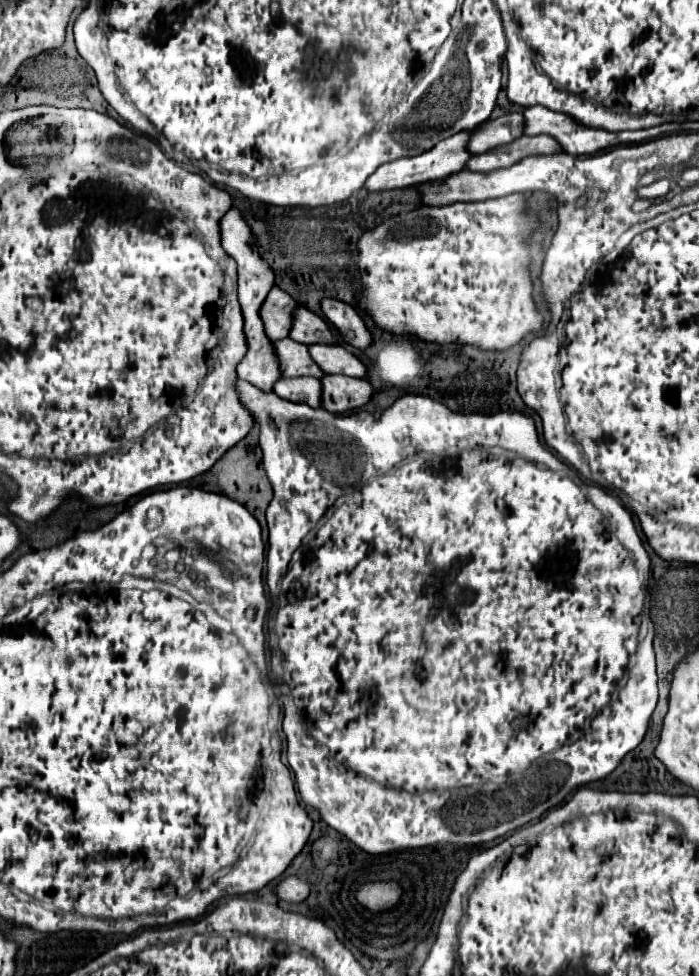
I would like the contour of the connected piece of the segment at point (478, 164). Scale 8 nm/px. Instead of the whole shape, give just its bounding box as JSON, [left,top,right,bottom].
[468,135,564,171]

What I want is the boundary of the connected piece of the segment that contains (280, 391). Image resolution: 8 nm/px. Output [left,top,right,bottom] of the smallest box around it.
[274,377,322,409]

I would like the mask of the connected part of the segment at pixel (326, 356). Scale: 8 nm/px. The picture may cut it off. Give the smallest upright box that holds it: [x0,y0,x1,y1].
[310,345,366,379]

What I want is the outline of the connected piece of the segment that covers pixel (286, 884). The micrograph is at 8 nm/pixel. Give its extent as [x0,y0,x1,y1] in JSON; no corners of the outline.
[276,875,310,903]

